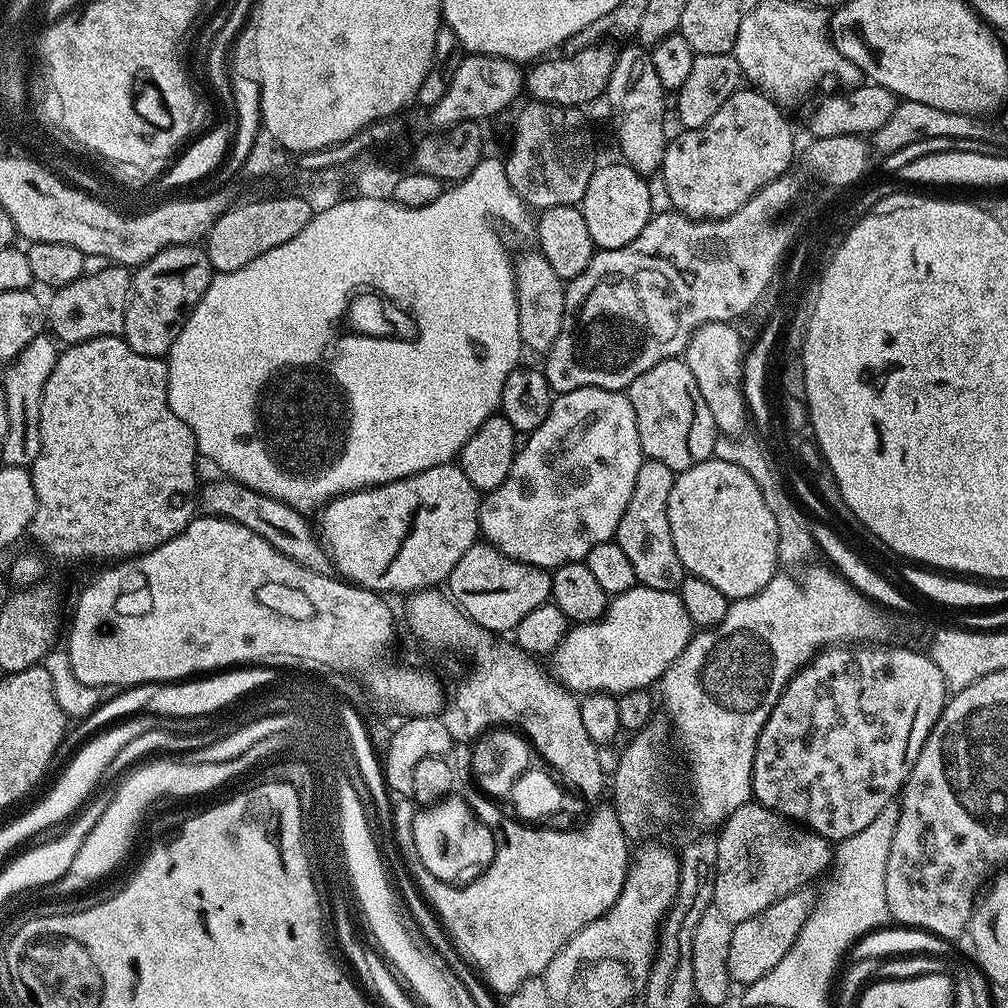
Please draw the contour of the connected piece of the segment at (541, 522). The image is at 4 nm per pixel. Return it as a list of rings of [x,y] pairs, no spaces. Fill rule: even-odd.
[[[579,388],[578,390],[559,393],[552,401],[550,414],[546,414],[546,422],[542,422],[542,426],[538,426],[538,430],[531,432],[525,448],[517,451],[514,462],[510,466],[510,474],[506,478],[506,482],[502,482],[502,486],[498,486],[481,499],[480,536],[491,544],[493,548],[497,548],[503,556],[508,556],[511,560],[517,560],[535,568],[555,570],[564,564],[579,564],[587,561],[590,550],[594,550],[594,546],[607,544],[615,537],[618,522],[622,522],[622,514],[626,514],[630,494],[634,494],[634,482],[638,482],[638,470],[643,466],[645,459],[646,457],[638,438],[634,406],[630,406],[624,392],[611,392],[601,388]]]

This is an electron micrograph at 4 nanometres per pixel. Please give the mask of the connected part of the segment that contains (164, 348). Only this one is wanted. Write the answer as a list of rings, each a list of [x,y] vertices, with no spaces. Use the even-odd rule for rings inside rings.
[[[175,244],[139,265],[132,277],[132,292],[126,306],[124,341],[138,354],[167,357],[174,338],[178,338],[202,294],[206,294],[213,275],[207,251],[196,244]]]

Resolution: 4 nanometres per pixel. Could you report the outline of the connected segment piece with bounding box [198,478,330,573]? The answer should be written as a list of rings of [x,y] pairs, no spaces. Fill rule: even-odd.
[[[219,478],[213,484],[208,484],[199,489],[198,504],[209,516],[221,516],[227,520],[238,522],[238,526],[246,526],[246,530],[254,530],[258,538],[270,542],[274,550],[286,554],[294,562],[306,566],[315,572],[327,573],[330,561],[327,552],[324,551],[314,528],[308,525],[309,517],[297,508],[290,507],[286,502],[275,500],[269,496],[263,496],[237,480],[231,478]]]

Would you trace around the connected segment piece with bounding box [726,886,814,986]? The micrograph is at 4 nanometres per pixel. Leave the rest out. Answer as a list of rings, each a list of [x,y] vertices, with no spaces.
[[[805,886],[799,892],[790,893],[786,898],[782,898],[778,902],[766,906],[766,910],[754,914],[754,918],[746,918],[746,922],[742,922],[736,927],[734,934],[730,934],[730,946],[726,954],[726,966],[728,968],[728,979],[733,985],[740,984],[739,986],[747,986],[758,982],[758,978],[770,974],[770,970],[774,970],[774,966],[778,966],[778,962],[782,962],[782,958],[786,958],[790,946],[798,938],[798,934],[802,930],[806,918],[812,912],[814,903],[814,892],[812,896],[812,890],[811,887]]]

